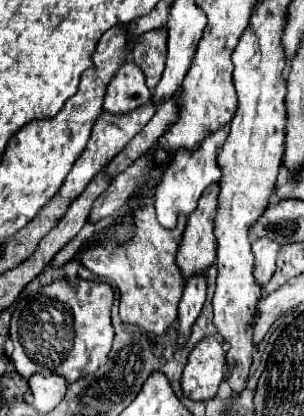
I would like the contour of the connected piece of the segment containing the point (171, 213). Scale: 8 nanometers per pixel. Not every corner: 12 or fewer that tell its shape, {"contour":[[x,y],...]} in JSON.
{"contour":[[230,123],[196,149],[176,149],[156,187],[164,229],[190,215],[202,191],[220,181],[218,145]]}

